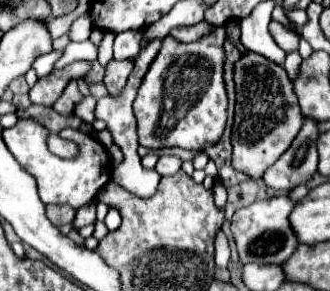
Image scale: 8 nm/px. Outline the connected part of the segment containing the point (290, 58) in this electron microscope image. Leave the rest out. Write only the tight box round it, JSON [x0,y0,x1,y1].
[283,50,301,78]

